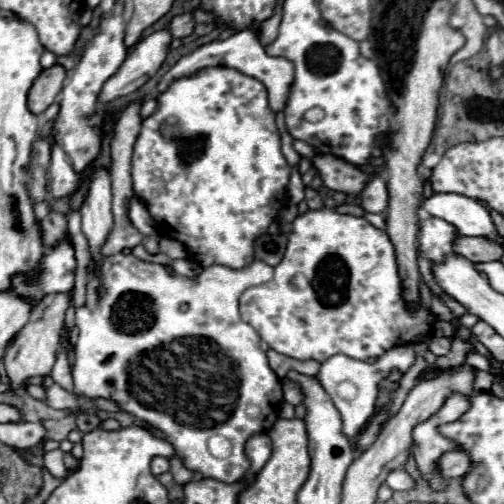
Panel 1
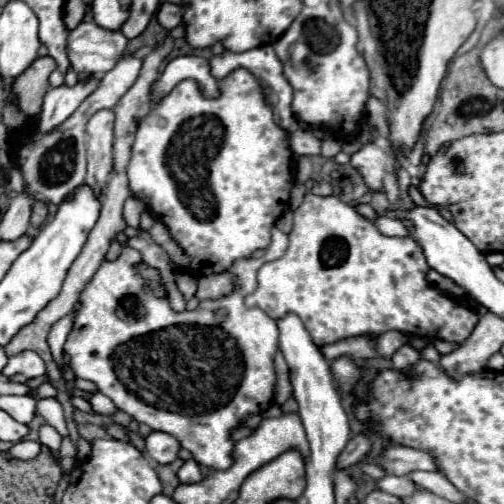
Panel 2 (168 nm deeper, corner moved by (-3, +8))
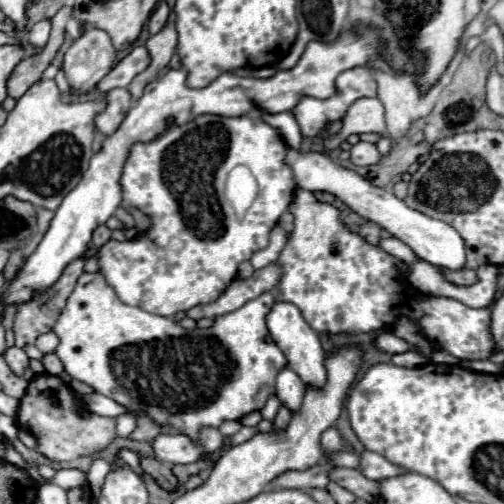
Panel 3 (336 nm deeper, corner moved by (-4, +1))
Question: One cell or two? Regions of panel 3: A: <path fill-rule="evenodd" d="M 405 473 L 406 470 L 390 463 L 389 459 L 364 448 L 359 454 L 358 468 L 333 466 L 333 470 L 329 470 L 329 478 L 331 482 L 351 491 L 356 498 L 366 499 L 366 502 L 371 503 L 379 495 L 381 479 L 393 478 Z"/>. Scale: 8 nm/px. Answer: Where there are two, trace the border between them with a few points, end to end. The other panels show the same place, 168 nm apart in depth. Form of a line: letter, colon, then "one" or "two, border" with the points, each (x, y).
A: two, border (356, 470), (359, 470), (370, 479), (379, 481)

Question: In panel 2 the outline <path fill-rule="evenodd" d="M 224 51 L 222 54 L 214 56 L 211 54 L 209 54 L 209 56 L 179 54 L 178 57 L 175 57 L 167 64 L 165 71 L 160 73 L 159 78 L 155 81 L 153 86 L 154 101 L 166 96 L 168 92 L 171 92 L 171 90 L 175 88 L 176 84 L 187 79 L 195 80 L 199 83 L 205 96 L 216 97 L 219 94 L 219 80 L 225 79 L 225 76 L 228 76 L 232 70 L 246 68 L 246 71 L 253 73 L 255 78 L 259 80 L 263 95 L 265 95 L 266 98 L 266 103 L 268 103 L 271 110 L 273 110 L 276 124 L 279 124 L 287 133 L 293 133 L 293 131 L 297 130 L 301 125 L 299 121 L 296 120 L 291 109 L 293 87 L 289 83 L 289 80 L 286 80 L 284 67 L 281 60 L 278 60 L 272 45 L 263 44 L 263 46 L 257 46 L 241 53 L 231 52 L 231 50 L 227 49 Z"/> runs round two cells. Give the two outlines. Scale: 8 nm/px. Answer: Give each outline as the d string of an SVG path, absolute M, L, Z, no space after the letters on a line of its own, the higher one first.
M263 44L263 46L257 46L241 53L231 52L231 50L227 49L224 51L225 52L219 55L213 56L209 54L208 56L212 76L219 81L225 79L225 76L228 76L232 70L246 68L246 71L253 73L255 78L259 80L262 86L263 95L265 95L266 98L266 103L268 103L271 110L273 110L276 124L279 124L287 133L293 133L293 131L297 130L301 125L299 121L296 120L291 109L293 87L289 83L289 80L286 80L284 67L281 60L278 60L272 45Z
M181 55L167 64L153 86L154 101L166 96L183 80L195 80L201 86L203 94L208 97L218 96L218 81L210 72L208 56Z

